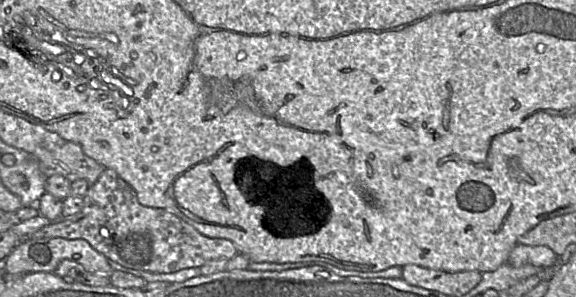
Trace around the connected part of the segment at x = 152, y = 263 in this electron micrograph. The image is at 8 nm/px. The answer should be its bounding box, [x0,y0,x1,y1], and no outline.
[32,168,238,273]

